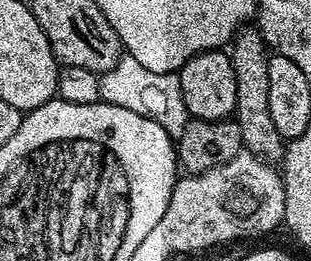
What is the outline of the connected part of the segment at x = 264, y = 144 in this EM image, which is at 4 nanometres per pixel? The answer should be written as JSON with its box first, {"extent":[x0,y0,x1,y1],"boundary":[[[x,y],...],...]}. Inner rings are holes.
{"extent":[228,26,284,157],"boundary":[[[243,26],[234,36],[228,54],[236,73],[236,109],[233,118],[242,131],[243,148],[259,157],[281,156],[284,140],[272,122],[272,112],[268,110],[268,61],[271,52],[262,40],[262,33],[257,26]]]}

